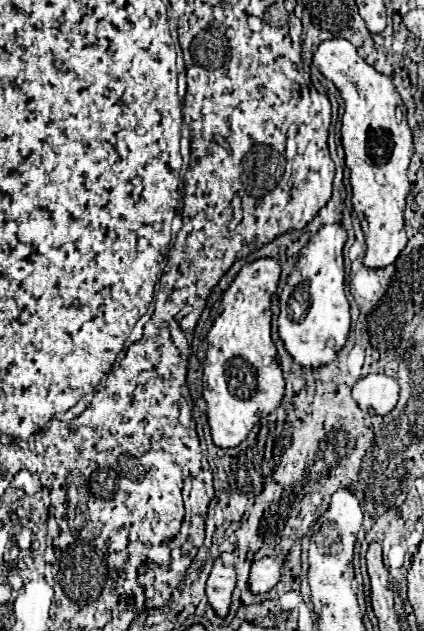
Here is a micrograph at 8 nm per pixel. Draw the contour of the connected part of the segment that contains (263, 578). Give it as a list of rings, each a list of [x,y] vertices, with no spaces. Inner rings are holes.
[[[262,559],[252,563],[250,567],[250,577],[248,577],[248,587],[254,595],[268,593],[280,579],[280,567],[272,559]]]

